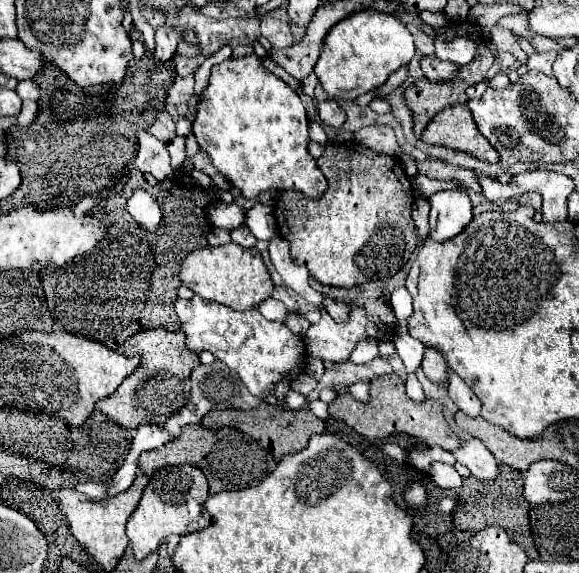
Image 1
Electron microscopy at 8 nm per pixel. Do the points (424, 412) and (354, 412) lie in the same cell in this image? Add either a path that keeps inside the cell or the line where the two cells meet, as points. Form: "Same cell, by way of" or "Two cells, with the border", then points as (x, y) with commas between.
Same cell, by way of (389, 410)

